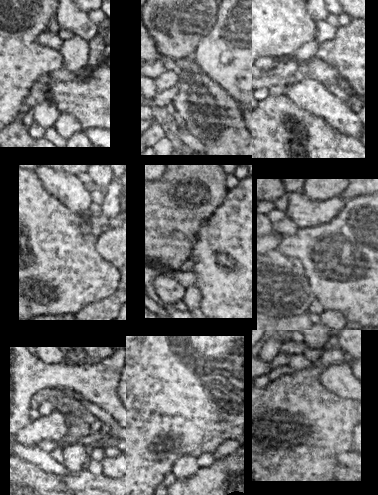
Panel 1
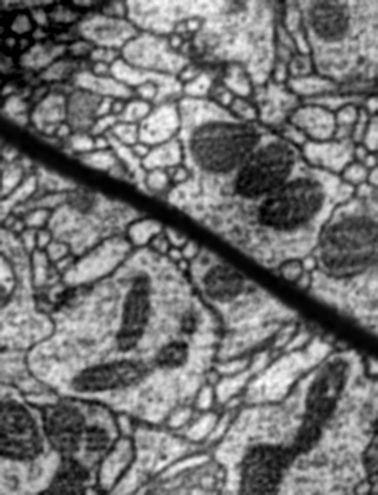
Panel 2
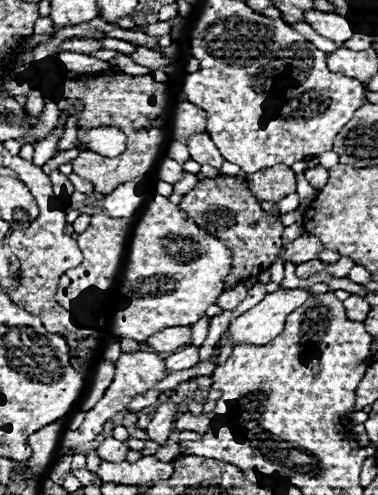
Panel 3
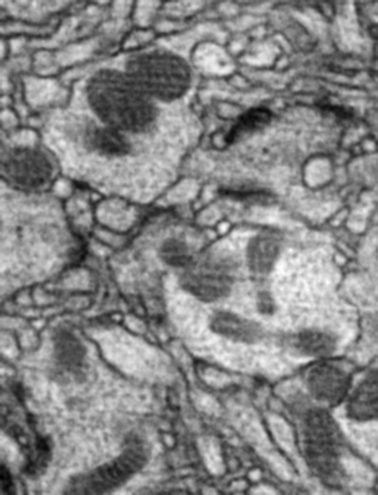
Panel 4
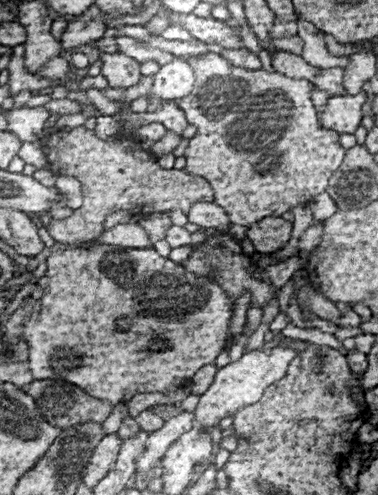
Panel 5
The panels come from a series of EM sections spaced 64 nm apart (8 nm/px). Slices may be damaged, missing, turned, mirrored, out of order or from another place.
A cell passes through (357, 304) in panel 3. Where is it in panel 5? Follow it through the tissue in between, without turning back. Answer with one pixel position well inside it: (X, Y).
(357, 361)

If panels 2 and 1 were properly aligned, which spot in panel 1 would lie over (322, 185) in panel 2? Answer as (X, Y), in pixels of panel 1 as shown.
(314, 240)

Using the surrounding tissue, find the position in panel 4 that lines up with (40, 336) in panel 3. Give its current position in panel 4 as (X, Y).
(374, 372)

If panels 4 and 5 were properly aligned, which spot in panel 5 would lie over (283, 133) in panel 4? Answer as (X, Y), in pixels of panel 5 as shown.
(101, 153)

